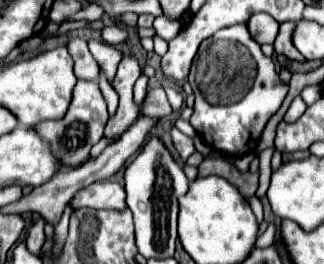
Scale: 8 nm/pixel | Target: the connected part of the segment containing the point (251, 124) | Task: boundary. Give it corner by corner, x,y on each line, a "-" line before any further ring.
245,24
223,28
213,38
215,40
235,40
235,42
243,44
249,50
249,54
253,56
253,60
257,62
257,74
255,74
253,84
249,88
249,96
239,96
231,104
213,106
203,96
195,96
195,112
189,122
197,130
197,134
205,140
205,144
209,144
213,150
227,152
227,156
237,158
237,156
243,156
255,148
255,140
259,140
265,124
281,108
281,102
285,100
285,96
289,92
289,84
281,82
273,58
267,58
261,52
261,46
251,38

